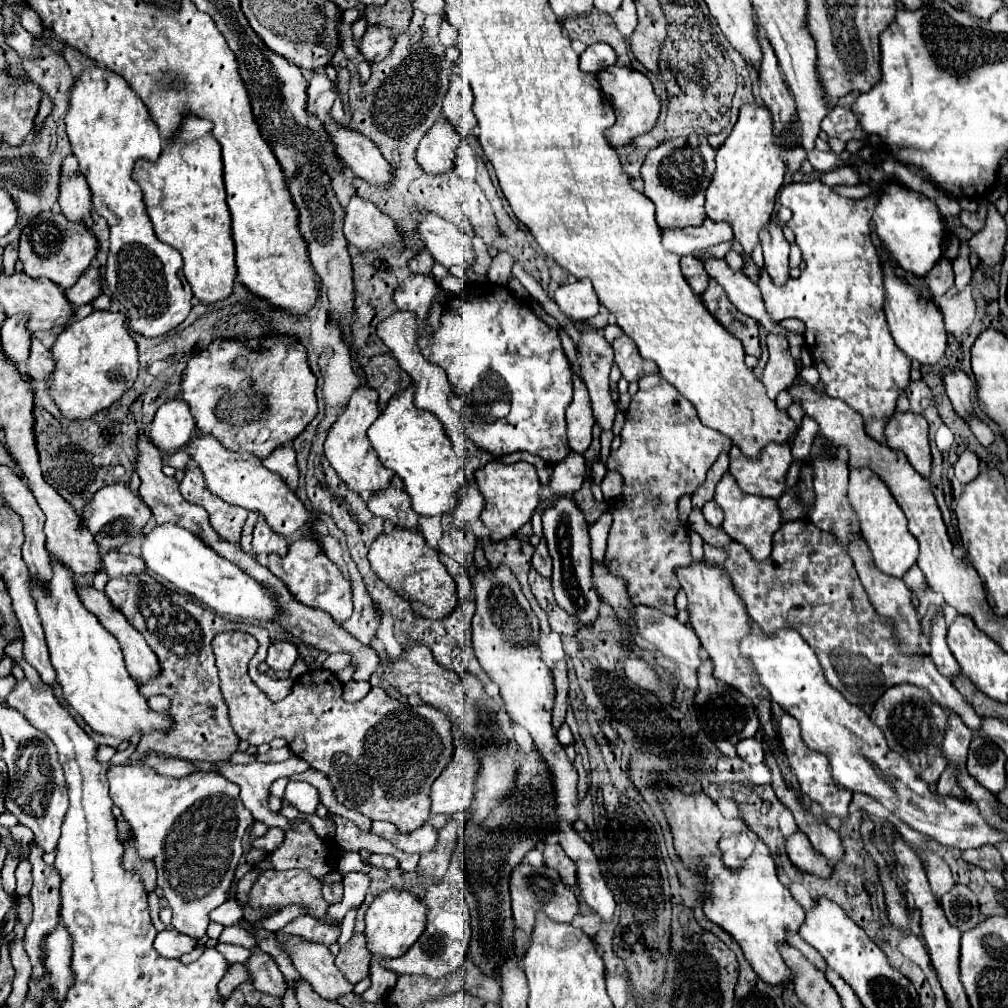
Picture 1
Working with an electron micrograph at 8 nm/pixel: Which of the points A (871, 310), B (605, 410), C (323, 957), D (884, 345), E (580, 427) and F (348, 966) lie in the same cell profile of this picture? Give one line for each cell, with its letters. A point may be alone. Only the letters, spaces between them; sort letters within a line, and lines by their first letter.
A D
B
C
E
F

